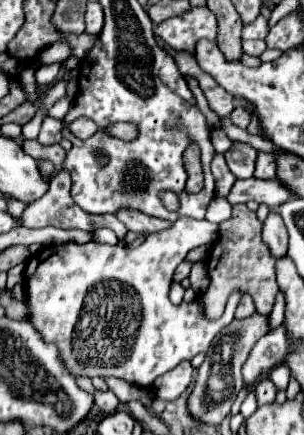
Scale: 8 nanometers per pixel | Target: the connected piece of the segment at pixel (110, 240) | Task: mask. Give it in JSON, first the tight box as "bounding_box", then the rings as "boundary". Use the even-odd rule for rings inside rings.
{"bounding_box":[92,229,118,245],"boundary":[[[94,229],[92,231],[92,241],[94,243],[104,243],[104,245],[118,245],[118,237],[112,229]]]}

